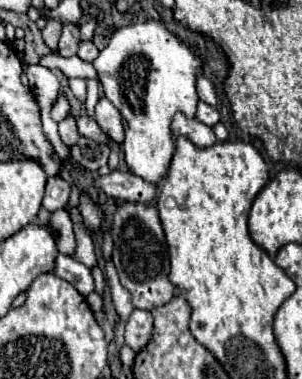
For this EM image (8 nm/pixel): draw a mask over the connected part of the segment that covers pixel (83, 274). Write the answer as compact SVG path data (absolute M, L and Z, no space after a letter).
M63 253L57 255L53 273L55 273L57 277L73 283L83 297L87 297L87 295L93 291L91 271L89 271L85 265L81 265L79 261L75 261L73 257L69 257L69 255L63 255Z

